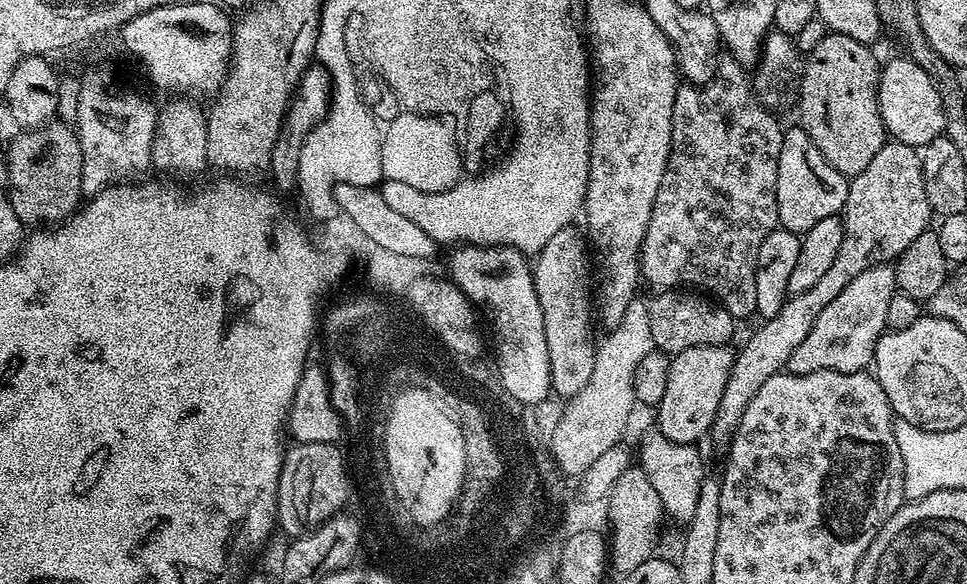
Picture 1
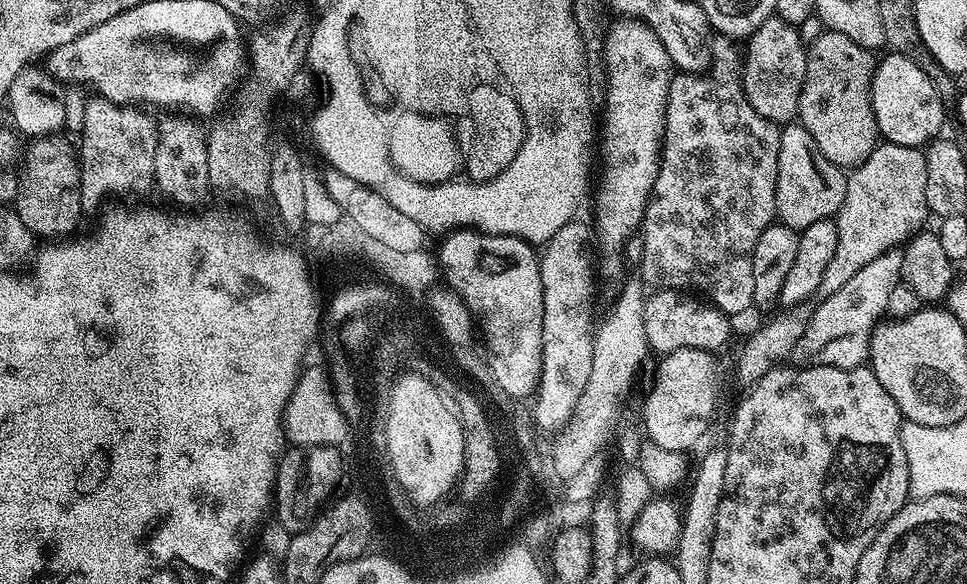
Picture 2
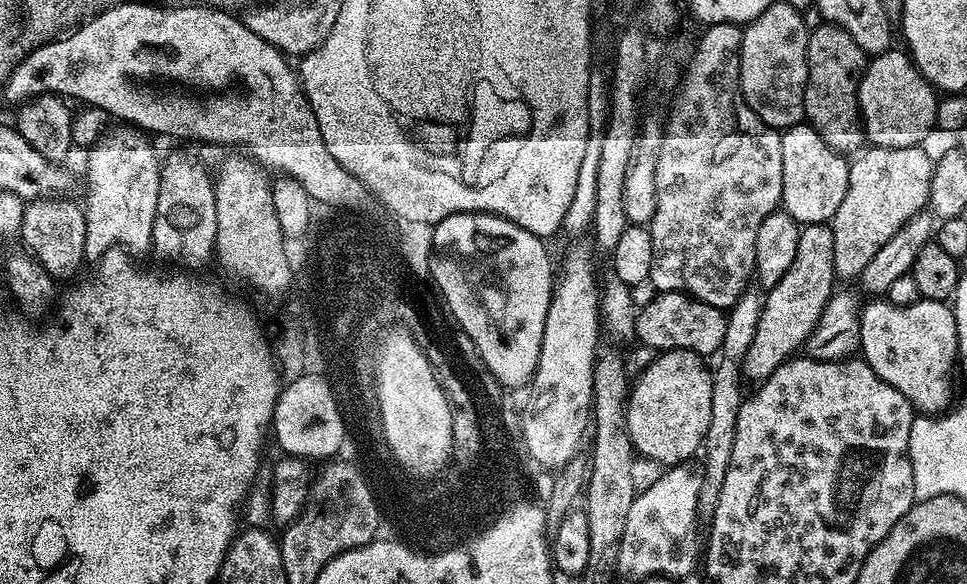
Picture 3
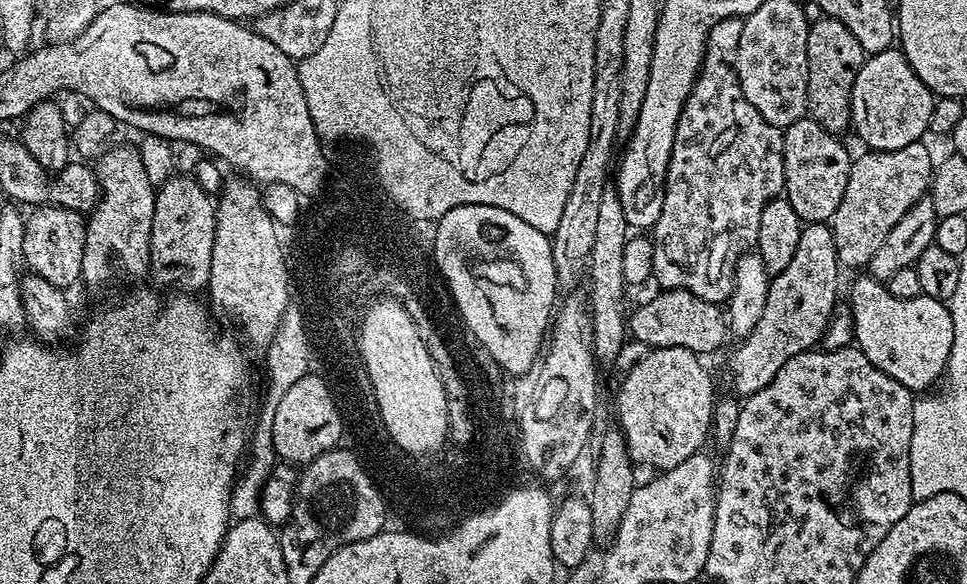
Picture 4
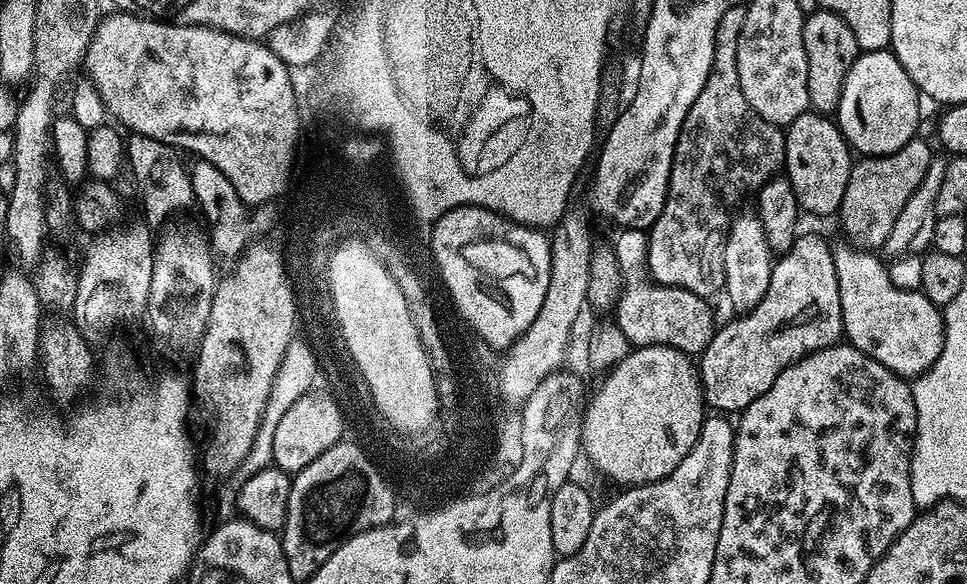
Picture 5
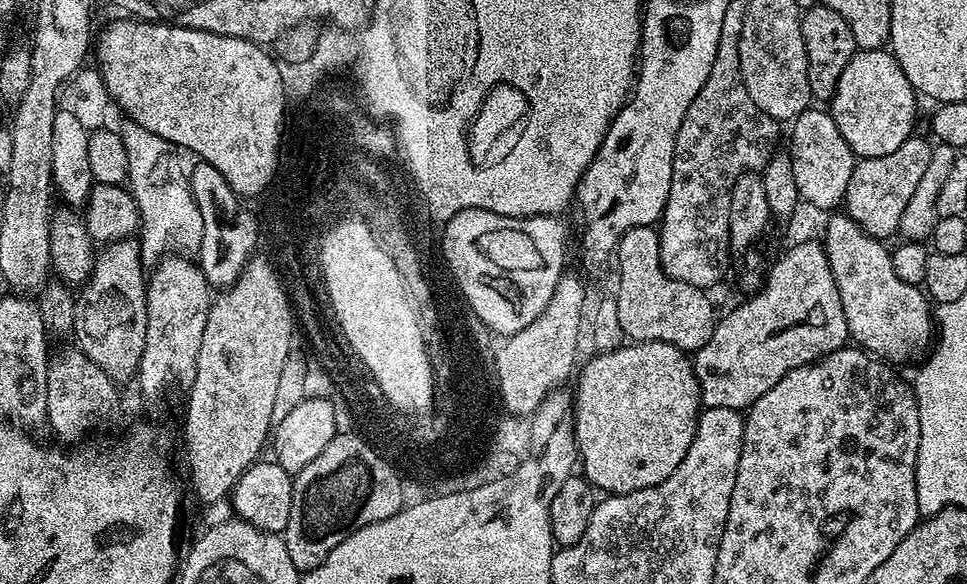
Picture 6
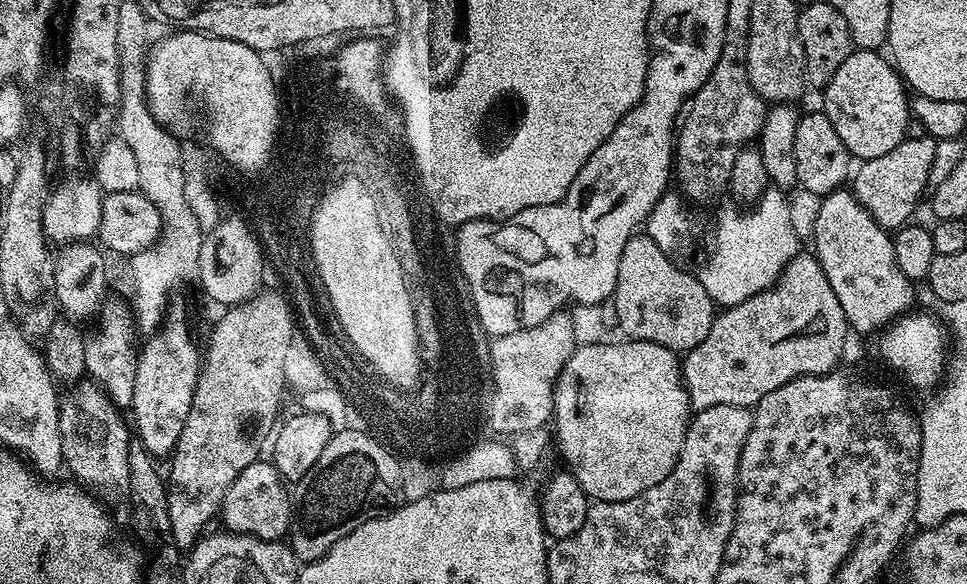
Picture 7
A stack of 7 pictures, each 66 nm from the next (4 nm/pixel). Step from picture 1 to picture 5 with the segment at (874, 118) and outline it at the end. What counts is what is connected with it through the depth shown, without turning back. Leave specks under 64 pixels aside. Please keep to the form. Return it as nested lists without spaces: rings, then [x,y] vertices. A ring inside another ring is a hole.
[[[817,10],[807,13],[804,18],[802,42],[805,43],[806,62],[809,66],[809,102],[815,111],[821,114],[835,113],[842,98],[842,86],[850,66],[854,66],[857,56],[861,55],[858,42],[854,42],[854,33],[838,14]]]

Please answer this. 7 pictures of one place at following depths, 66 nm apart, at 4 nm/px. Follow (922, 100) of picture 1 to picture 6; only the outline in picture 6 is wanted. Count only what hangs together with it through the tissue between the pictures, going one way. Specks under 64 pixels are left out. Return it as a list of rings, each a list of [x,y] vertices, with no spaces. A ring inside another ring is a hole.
[[[860,50],[842,70],[838,78],[836,92],[830,101],[830,111],[842,138],[846,138],[857,157],[878,158],[882,154],[890,154],[902,146],[908,137],[913,135],[916,124],[916,100],[918,93],[906,78],[902,66],[888,50]]]

